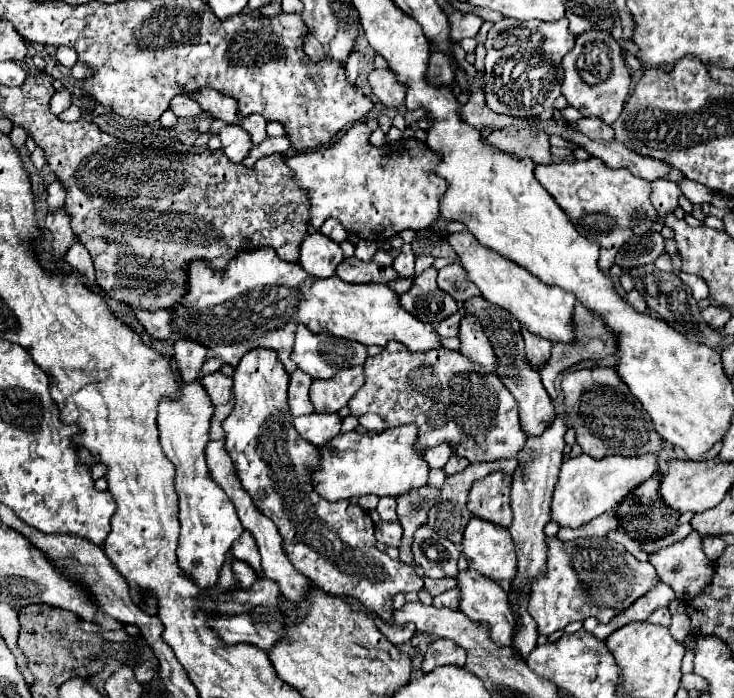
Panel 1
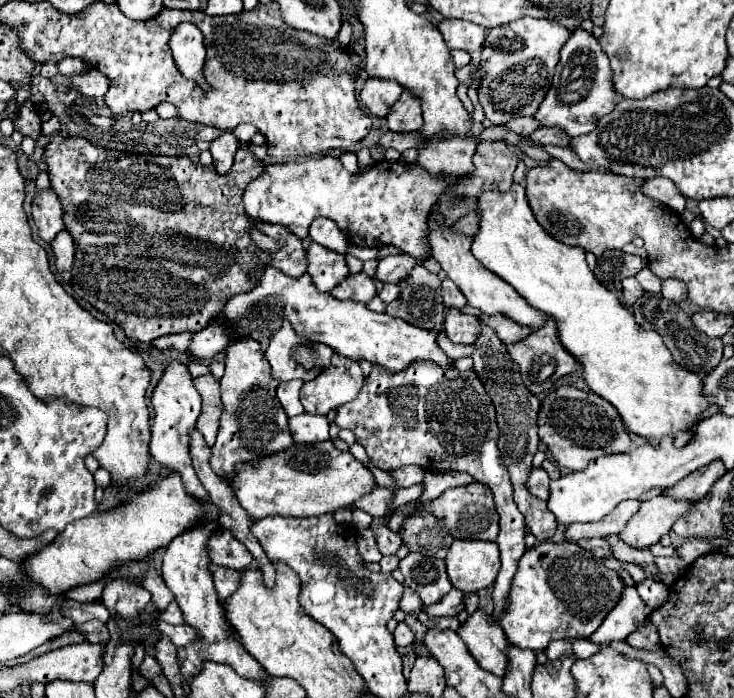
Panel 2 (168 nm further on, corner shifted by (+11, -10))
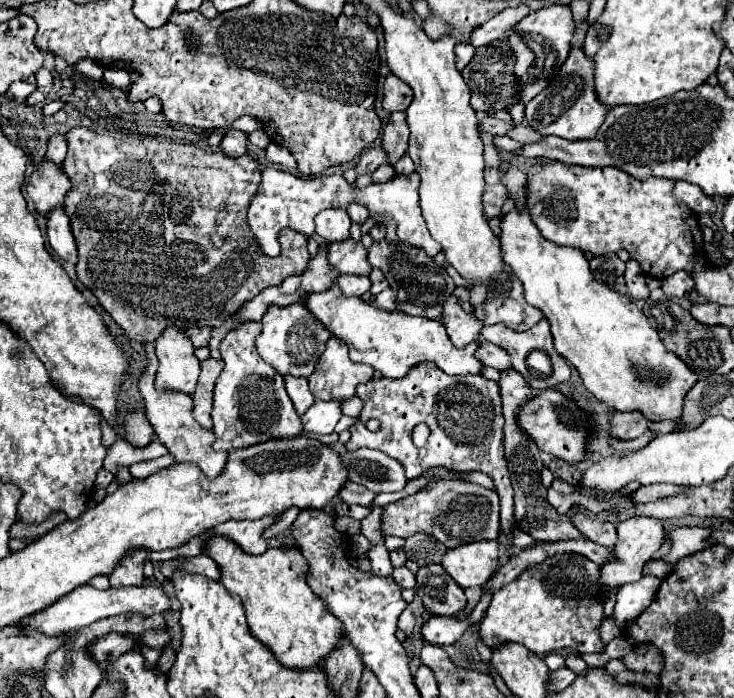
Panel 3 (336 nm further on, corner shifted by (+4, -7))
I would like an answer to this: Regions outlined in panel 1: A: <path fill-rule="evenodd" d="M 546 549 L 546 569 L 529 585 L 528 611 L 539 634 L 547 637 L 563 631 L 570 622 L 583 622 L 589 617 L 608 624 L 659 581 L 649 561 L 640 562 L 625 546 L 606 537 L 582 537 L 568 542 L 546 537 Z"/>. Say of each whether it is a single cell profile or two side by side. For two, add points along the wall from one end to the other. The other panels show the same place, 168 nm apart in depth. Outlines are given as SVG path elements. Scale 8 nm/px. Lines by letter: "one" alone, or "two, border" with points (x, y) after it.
A: one

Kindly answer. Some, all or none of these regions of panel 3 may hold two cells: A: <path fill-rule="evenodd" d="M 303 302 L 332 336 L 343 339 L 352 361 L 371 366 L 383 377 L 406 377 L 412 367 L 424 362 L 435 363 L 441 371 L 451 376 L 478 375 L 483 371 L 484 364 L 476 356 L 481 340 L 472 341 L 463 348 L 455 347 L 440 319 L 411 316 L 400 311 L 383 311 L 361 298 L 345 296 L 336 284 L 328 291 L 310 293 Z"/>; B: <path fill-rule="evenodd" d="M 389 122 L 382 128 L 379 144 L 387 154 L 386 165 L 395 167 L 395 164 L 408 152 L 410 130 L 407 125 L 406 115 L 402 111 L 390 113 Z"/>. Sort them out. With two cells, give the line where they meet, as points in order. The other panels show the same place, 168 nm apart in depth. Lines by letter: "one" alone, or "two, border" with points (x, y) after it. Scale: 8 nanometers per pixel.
A: one
B: one

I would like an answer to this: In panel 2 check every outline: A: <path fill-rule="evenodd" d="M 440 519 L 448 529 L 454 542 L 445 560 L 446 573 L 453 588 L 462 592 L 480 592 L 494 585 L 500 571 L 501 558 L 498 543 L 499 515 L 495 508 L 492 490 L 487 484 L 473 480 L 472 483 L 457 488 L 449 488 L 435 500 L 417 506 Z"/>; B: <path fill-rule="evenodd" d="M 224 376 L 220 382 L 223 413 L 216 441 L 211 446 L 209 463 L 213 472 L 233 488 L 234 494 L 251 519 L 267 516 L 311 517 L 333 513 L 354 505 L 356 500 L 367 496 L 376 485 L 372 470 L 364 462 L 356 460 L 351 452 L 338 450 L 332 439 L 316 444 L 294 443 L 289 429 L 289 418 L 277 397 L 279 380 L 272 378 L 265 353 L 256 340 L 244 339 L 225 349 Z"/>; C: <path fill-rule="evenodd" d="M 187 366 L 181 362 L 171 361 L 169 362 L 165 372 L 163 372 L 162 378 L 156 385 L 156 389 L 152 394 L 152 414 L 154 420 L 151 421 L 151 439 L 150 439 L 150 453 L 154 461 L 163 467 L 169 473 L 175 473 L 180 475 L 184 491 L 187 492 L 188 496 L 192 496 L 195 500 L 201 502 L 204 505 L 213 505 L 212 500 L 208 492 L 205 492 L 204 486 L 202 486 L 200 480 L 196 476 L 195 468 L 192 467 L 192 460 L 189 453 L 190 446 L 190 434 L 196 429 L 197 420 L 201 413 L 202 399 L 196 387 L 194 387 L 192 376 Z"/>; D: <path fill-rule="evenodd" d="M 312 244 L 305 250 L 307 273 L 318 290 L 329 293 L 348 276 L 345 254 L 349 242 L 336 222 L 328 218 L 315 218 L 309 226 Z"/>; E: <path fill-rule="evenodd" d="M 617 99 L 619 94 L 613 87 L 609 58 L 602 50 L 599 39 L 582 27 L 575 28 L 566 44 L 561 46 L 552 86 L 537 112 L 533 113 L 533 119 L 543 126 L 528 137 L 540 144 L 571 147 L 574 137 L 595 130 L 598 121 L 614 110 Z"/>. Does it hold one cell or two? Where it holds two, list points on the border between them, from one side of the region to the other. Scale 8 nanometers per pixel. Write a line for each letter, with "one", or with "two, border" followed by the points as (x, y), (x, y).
A: two, border (454, 539), (475, 539), (495, 541)
B: two, border (295, 443), (273, 454), (241, 463), (236, 468), (231, 484)
C: one
D: two, border (312, 242), (315, 241), (327, 249), (344, 255)
E: two, border (543, 126), (558, 126), (572, 138)

